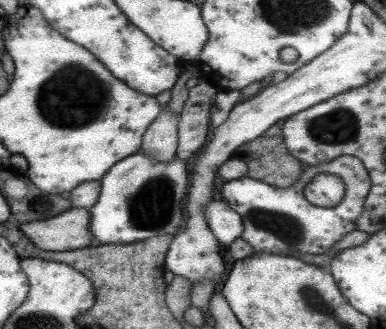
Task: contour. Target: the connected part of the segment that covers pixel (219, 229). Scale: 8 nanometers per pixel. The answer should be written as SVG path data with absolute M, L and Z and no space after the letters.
M212 199L208 204L205 204L204 216L209 231L213 233L219 244L231 244L243 230L241 217L224 201L218 202Z

